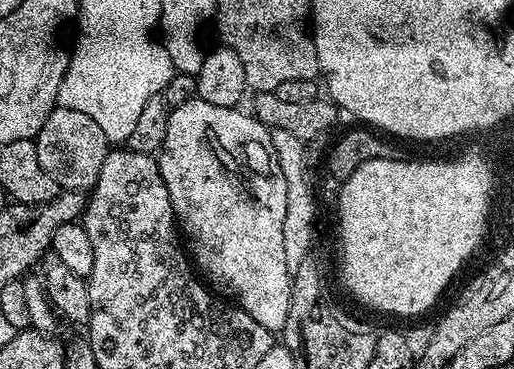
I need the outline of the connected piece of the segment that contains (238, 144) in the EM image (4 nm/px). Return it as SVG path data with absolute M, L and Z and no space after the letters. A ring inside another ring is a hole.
M197 97L186 104L171 107L166 124L166 140L164 147L158 151L158 161L166 192L170 192L170 204L176 221L182 224L183 237L192 241L190 258L195 269L205 279L216 278L217 284L228 290L227 297L235 300L241 310L254 316L262 328L280 332L290 312L293 276L282 248L282 223L286 221L286 180L282 180L268 127L263 126L251 113L243 114L242 111L235 106L206 104L206 100Z

